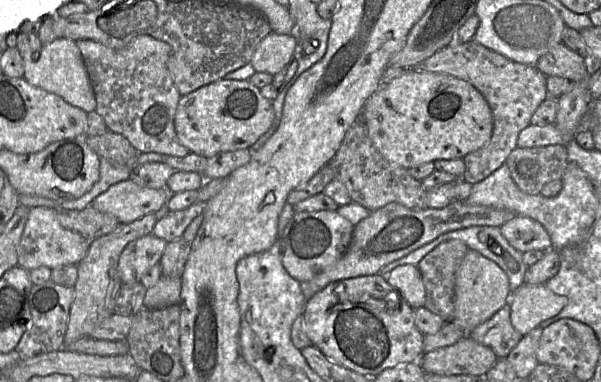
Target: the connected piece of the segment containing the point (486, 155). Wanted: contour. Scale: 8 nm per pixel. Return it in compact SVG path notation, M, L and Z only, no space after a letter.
M474 40L449 45L419 63L414 70L446 74L466 81L476 88L489 104L493 114L493 131L491 139L486 146L475 152L469 153L463 158L465 171L462 179L472 185L486 179L506 163L509 154L518 147L517 140L520 132L531 125L531 118L534 112L547 97L546 76L544 76L536 66L512 61Z

